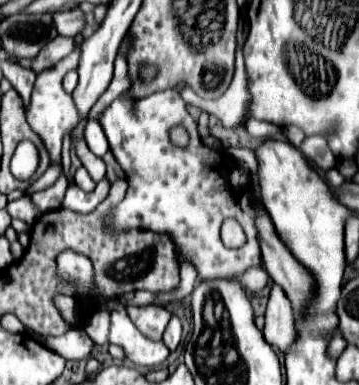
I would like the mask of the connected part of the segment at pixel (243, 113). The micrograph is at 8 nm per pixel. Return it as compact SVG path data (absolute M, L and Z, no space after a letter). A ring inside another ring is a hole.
M237 46L235 54L235 76L229 85L229 90L220 98L204 102L201 96L197 96L189 86L181 90L181 98L185 104L197 106L209 114L216 114L216 117L223 122L225 128L237 128L245 126L249 120L249 106L251 106L251 96L249 96L249 76L245 70L245 58L243 58L243 46Z

